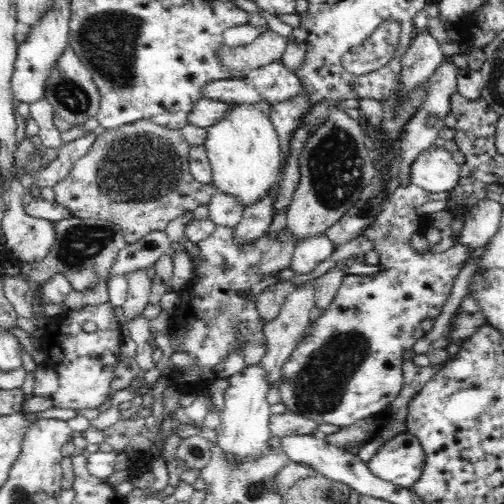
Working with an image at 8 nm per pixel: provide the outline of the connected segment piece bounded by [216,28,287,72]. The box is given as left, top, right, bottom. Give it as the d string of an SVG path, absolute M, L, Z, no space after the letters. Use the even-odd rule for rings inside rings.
M270 28L251 44L240 48L220 46L216 52L220 63L230 69L231 72L250 72L278 62L285 54L287 46L286 38L282 38Z

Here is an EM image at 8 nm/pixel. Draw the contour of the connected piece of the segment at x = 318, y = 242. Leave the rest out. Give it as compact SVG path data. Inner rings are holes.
M324 233L309 236L295 244L290 266L295 274L306 274L334 252L334 243Z

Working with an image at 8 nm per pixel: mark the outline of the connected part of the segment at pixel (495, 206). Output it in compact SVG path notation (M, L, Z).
M484 199L473 204L464 214L464 226L459 235L462 245L475 250L486 246L498 232L503 206L496 200Z

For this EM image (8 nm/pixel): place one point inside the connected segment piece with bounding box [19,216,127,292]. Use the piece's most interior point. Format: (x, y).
(84, 249)

